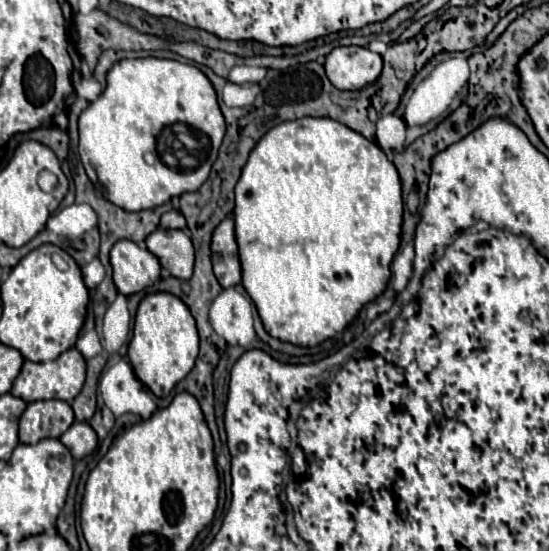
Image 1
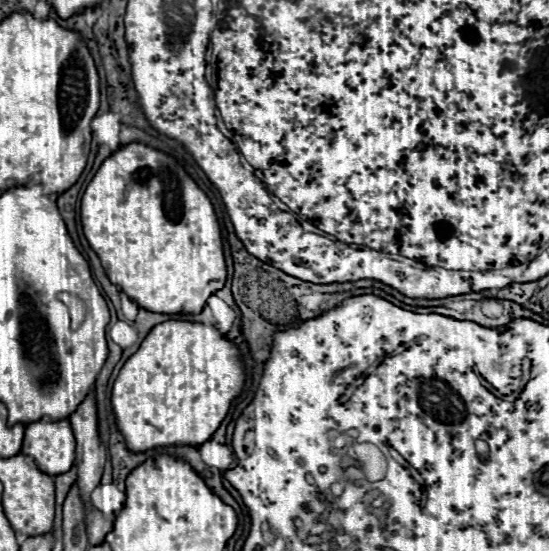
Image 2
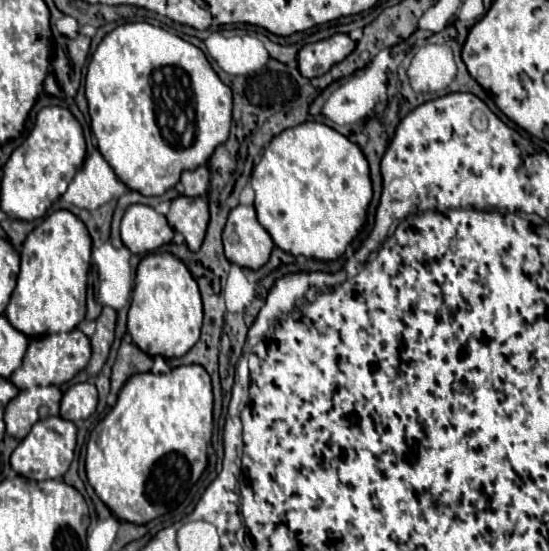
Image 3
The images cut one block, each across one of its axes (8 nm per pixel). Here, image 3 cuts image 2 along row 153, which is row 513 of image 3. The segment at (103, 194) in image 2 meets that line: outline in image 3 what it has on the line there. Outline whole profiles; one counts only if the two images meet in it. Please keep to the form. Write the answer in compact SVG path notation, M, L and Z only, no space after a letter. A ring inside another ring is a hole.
M178 366L168 374L134 374L122 386L116 406L90 434L88 482L116 518L146 524L186 498L206 468L210 436L212 382L202 366Z

